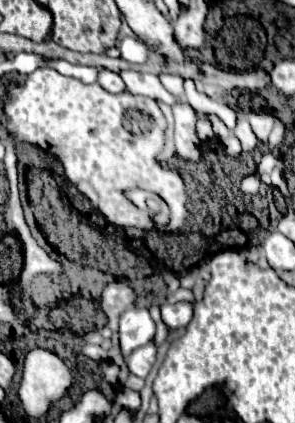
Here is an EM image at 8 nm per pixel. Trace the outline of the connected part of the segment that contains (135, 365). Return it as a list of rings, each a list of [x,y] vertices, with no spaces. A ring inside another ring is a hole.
[[[149,342],[147,348],[133,350],[131,356],[125,360],[127,368],[131,370],[131,374],[145,378],[149,374],[149,370],[151,370],[153,362],[155,362],[155,352],[157,352],[157,348],[153,346],[153,342]]]

